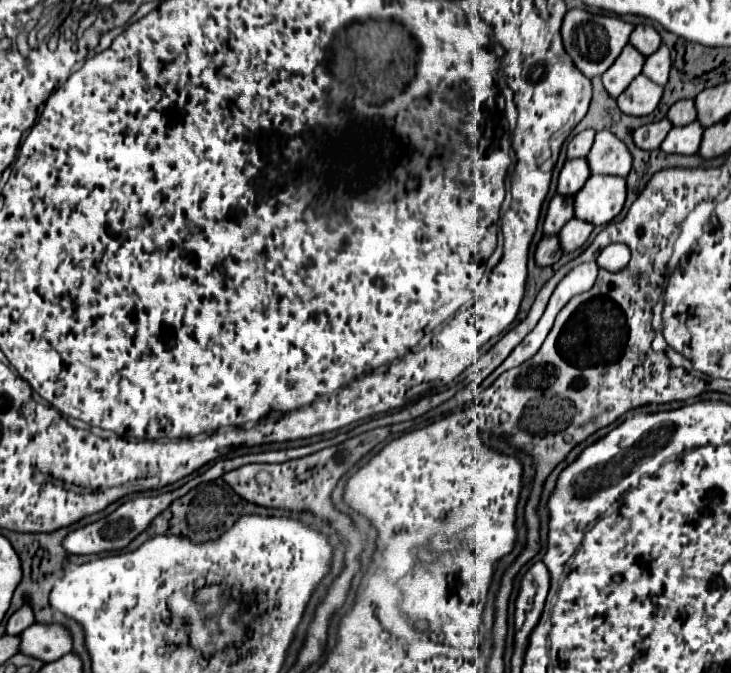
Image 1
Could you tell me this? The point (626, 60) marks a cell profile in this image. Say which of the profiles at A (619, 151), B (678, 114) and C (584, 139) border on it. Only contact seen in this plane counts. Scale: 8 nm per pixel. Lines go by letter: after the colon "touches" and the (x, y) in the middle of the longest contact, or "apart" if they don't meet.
A: apart
B: apart
C: apart

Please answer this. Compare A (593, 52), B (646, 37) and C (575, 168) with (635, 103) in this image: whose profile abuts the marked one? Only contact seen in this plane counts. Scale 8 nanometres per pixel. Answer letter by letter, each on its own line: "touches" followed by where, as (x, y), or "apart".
A: apart
B: apart
C: apart

